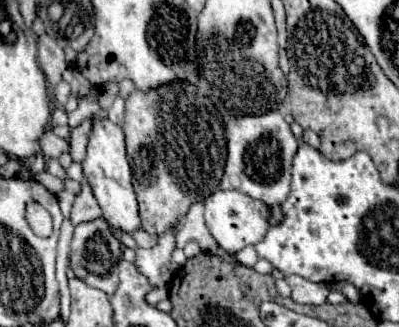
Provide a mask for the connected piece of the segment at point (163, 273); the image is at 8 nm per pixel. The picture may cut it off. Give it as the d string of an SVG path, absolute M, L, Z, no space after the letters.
M175 227L167 229L165 233L161 233L157 237L155 247L137 249L135 265L151 281L153 287L167 285L167 281L171 279L169 261L171 261L173 249L175 249Z

